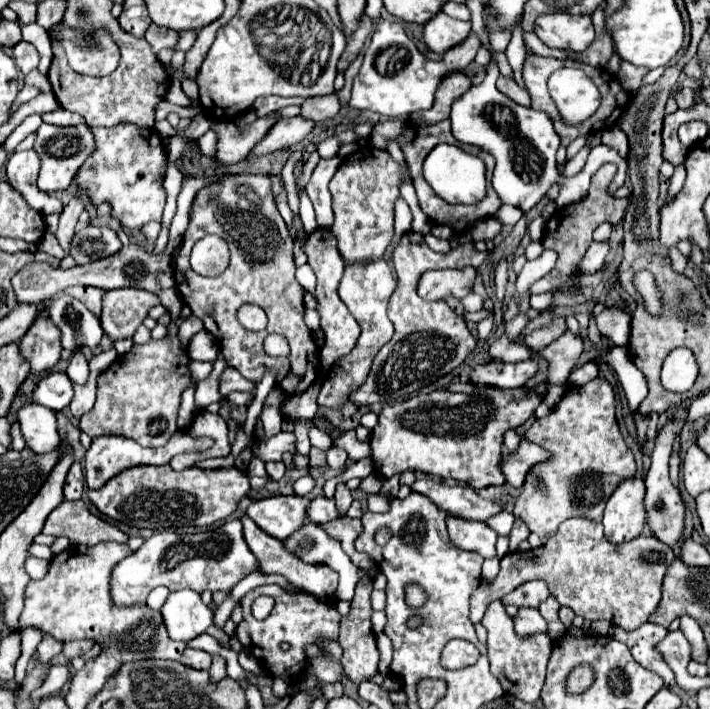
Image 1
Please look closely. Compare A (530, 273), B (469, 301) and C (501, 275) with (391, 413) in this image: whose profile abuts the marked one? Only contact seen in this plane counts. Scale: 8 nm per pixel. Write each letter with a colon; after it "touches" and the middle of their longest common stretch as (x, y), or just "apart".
A: apart
B: apart
C: apart

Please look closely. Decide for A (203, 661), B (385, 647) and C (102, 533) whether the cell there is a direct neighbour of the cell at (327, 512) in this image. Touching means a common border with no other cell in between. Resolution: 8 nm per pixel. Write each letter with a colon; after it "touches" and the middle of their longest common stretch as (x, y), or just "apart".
A: apart
B: apart
C: apart

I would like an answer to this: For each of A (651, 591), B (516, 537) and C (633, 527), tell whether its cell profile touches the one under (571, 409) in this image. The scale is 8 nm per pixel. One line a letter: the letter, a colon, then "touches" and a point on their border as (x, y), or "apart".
A: touches (570, 518)
B: touches (524, 522)
C: touches (611, 495)

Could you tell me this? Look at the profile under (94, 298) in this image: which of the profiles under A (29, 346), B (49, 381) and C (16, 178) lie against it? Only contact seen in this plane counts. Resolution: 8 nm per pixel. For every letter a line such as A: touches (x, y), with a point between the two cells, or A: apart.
A: apart
B: apart
C: apart

